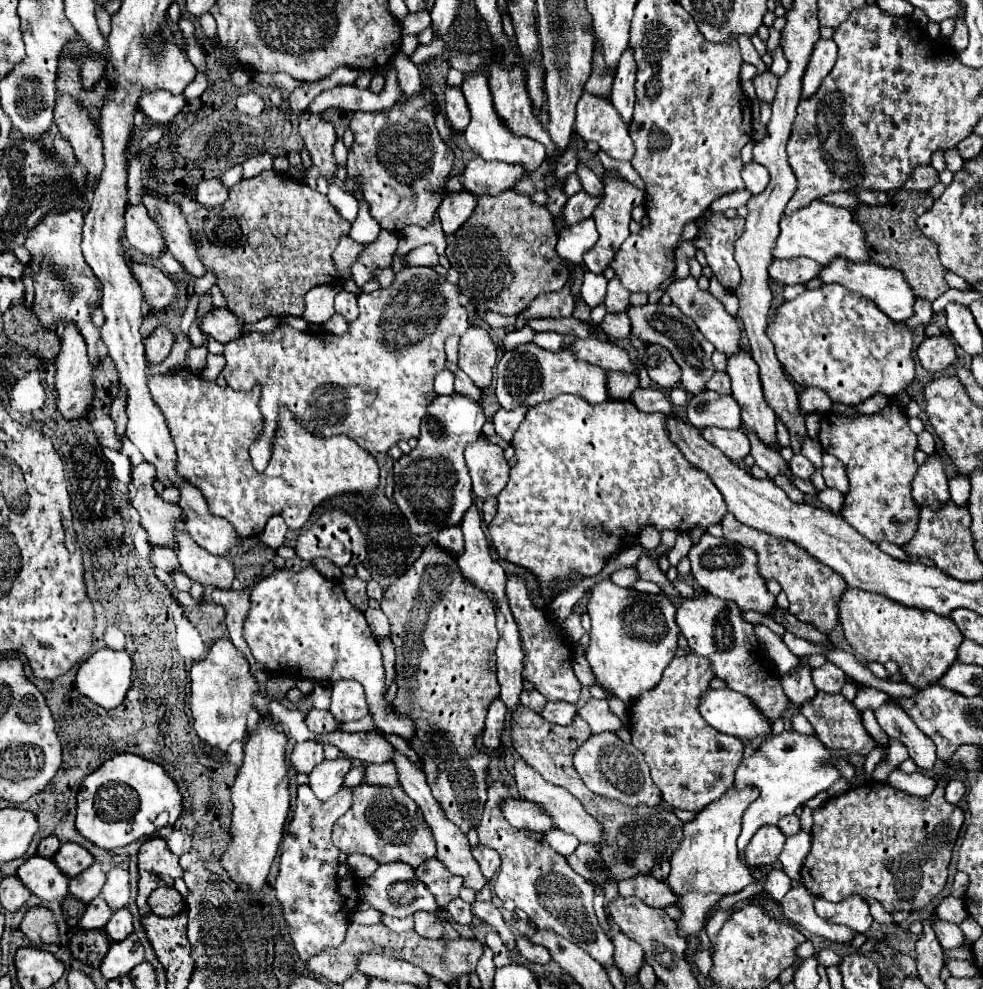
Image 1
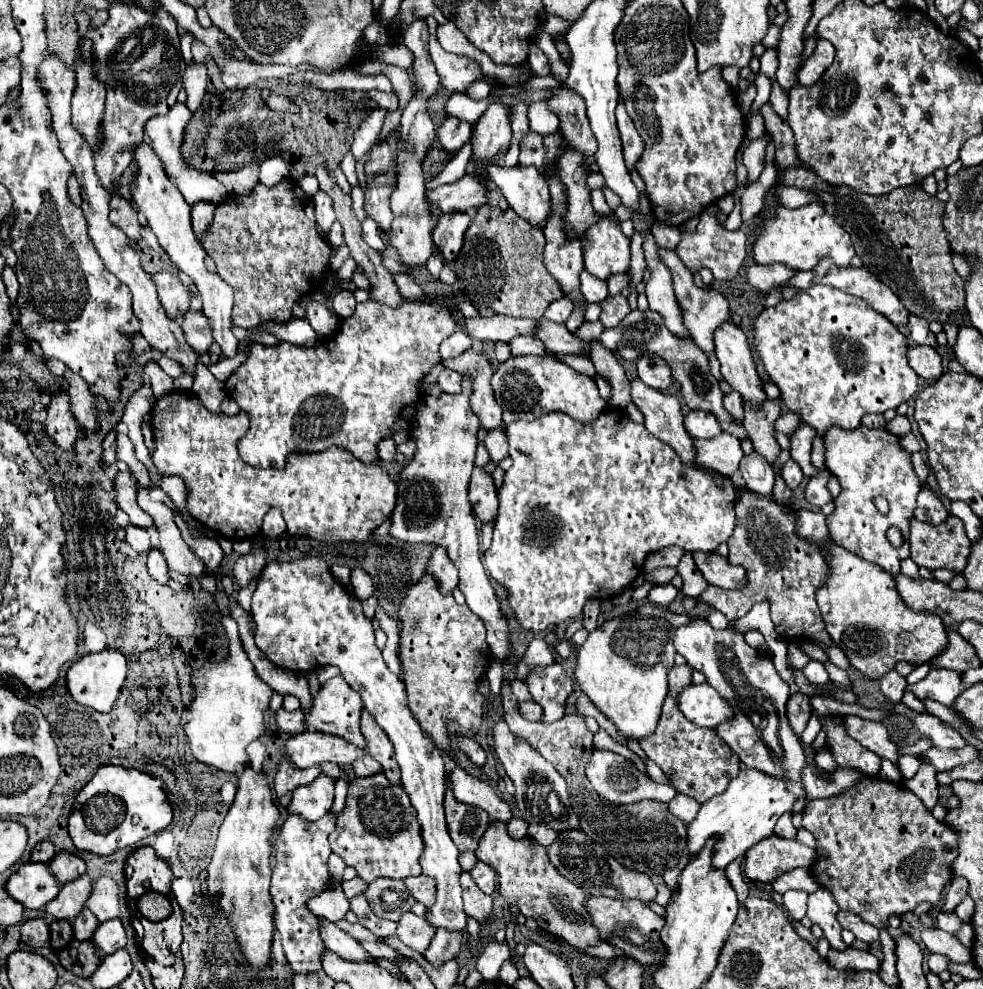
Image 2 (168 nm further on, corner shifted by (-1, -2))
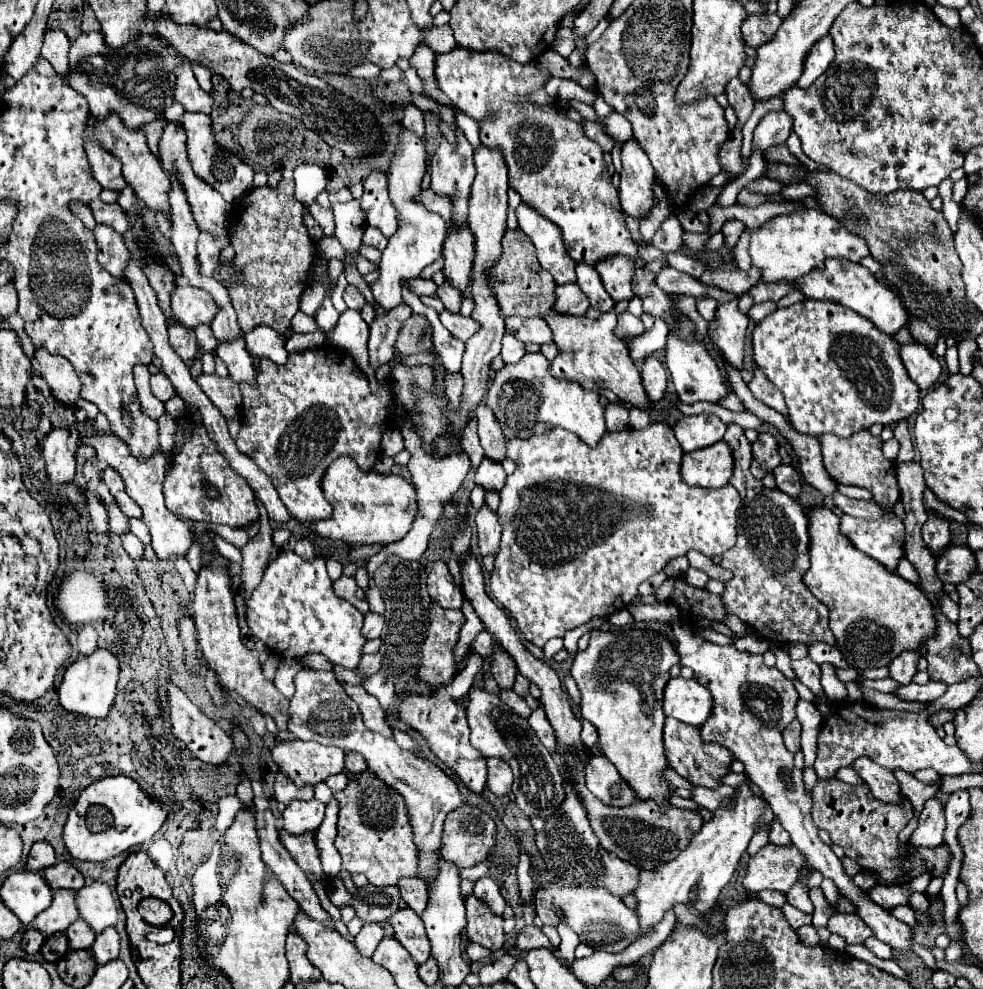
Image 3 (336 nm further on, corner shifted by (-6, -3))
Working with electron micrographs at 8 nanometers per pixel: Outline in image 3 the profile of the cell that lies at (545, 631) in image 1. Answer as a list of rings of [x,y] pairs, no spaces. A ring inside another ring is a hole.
[[[538,701],[538,709],[532,711],[528,723],[530,723],[530,727],[536,731],[538,739],[542,741],[542,745],[548,747],[550,751],[554,751],[554,743],[556,743],[554,731],[552,731],[552,727],[550,727],[550,721],[546,719],[546,713],[544,713],[544,707],[542,707],[540,701]]]

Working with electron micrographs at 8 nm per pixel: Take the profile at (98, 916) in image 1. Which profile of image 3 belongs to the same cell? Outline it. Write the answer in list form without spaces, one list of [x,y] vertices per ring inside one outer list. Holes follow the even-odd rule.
[[[78,919],[76,923],[72,923],[68,929],[66,929],[66,935],[68,935],[68,943],[70,943],[70,949],[90,949],[96,935],[94,931],[90,931],[88,923],[82,923],[82,919]]]

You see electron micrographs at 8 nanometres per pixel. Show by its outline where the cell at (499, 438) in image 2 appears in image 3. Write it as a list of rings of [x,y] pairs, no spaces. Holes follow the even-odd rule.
[[[486,459],[480,463],[480,467],[476,469],[476,483],[480,483],[484,489],[502,489],[504,481],[506,481],[506,473],[502,469],[500,463],[494,463],[494,459]]]

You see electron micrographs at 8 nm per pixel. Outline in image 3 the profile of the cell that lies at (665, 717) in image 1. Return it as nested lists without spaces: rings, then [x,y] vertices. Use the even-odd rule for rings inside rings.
[[[666,717],[664,727],[664,747],[666,747],[666,759],[670,767],[688,779],[692,785],[706,787],[706,789],[718,789],[722,783],[722,777],[730,773],[730,765],[734,761],[734,755],[726,751],[726,747],[718,747],[716,743],[702,743],[700,729],[688,723],[680,723],[678,719]]]

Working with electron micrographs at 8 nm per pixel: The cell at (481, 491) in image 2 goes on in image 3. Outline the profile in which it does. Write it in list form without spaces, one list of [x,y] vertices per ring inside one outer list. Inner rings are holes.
[[[484,503],[474,519],[478,527],[478,541],[480,541],[480,553],[482,555],[496,555],[498,553],[498,543],[500,543],[500,533],[502,527],[498,523],[498,515]]]

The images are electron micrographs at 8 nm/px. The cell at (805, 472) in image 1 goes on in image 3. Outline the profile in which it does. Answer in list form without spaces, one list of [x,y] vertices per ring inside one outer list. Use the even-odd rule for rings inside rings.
[[[778,465],[774,469],[774,473],[776,473],[776,487],[788,495],[798,497],[798,493],[802,491],[802,481],[800,481],[798,469],[792,465]]]

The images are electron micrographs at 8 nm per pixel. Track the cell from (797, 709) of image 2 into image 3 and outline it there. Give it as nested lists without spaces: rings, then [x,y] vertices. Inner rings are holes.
[[[786,729],[782,735],[784,735],[784,745],[792,751],[792,753],[796,753],[798,749],[800,749],[800,733],[802,733],[802,729]]]

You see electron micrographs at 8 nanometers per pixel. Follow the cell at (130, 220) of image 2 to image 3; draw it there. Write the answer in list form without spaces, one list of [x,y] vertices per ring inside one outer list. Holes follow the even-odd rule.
[[[94,199],[94,201],[90,201],[90,207],[94,211],[96,223],[110,225],[120,235],[124,235],[130,229],[128,215],[122,211],[122,207],[118,203],[104,203],[102,199]]]

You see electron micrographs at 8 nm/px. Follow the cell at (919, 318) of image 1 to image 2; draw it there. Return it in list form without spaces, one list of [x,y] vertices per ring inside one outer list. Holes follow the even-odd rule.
[[[909,316],[909,322],[907,322],[907,326],[903,326],[903,328],[899,328],[903,334],[905,334],[905,338],[907,338],[907,342],[909,342],[909,346],[931,346],[931,348],[935,348],[937,346],[937,340],[935,340],[935,334],[929,330],[929,324],[925,324],[925,322],[921,322],[921,318],[917,318],[917,316]]]

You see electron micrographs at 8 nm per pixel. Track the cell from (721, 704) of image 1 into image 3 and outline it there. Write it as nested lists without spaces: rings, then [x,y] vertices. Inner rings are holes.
[[[674,677],[664,689],[664,713],[682,723],[702,727],[714,711],[714,701],[710,691],[702,687],[696,679]]]

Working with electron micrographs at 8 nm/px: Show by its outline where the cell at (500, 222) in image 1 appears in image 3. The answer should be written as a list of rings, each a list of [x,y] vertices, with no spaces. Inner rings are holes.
[[[506,229],[502,237],[502,255],[498,263],[494,263],[494,271],[490,271],[490,287],[504,317],[542,317],[554,305],[554,277],[538,263],[534,245],[520,229]]]

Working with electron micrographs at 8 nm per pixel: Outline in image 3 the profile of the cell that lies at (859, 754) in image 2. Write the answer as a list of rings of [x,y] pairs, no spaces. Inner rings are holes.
[[[860,757],[858,761],[854,761],[854,771],[862,777],[862,781],[868,783],[872,795],[884,803],[898,803],[900,801],[900,787],[898,781],[894,779],[892,771],[886,771],[882,767],[878,767],[878,763],[874,763],[872,759]]]

